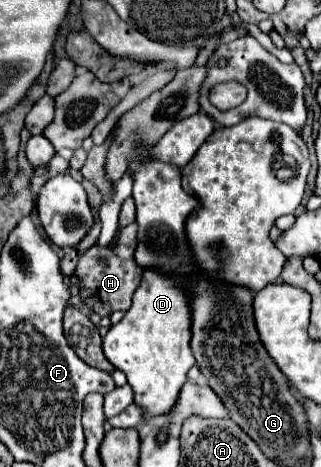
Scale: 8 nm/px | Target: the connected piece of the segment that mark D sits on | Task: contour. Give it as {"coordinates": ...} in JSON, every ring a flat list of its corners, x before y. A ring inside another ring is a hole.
{"coordinates":[[144,268,142,282,134,292,134,304,124,318,114,324,104,336,104,354,122,370,128,384,134,388,134,402,142,404,146,416,170,412,180,388,186,382,186,372,194,366,190,350,192,340,192,308,190,290,176,276]]}

